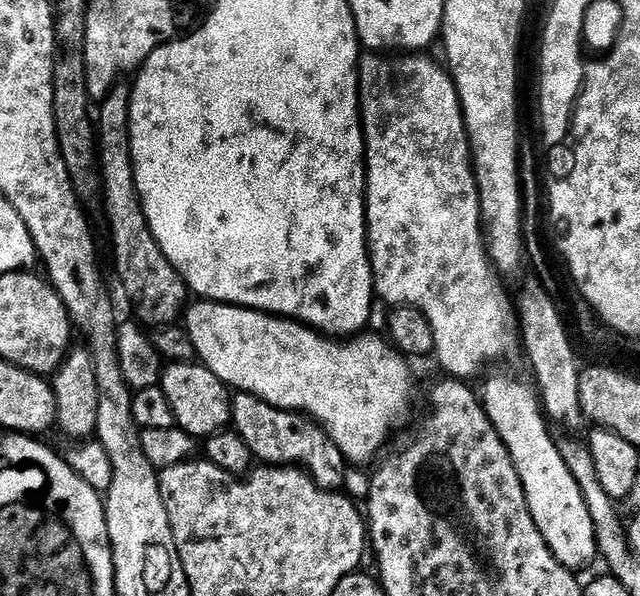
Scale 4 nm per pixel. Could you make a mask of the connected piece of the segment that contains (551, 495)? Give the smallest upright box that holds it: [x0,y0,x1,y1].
[483,379,599,569]

